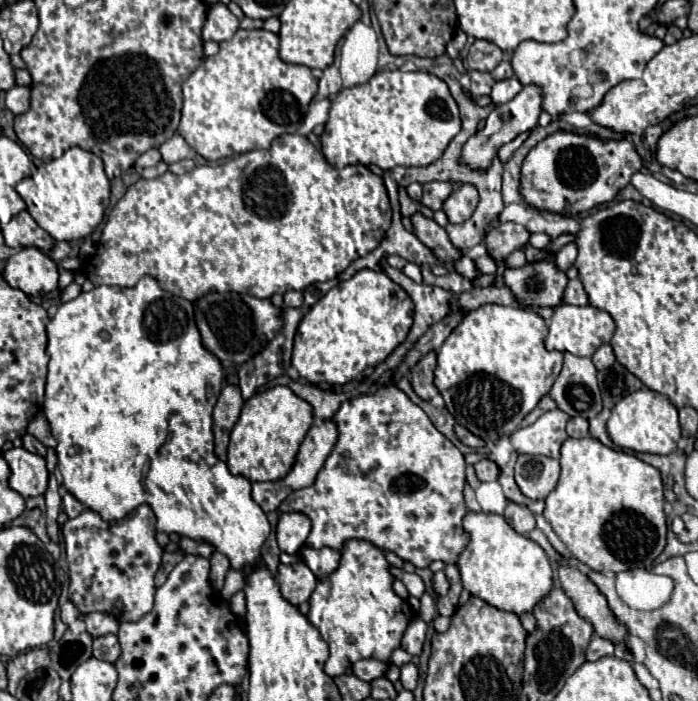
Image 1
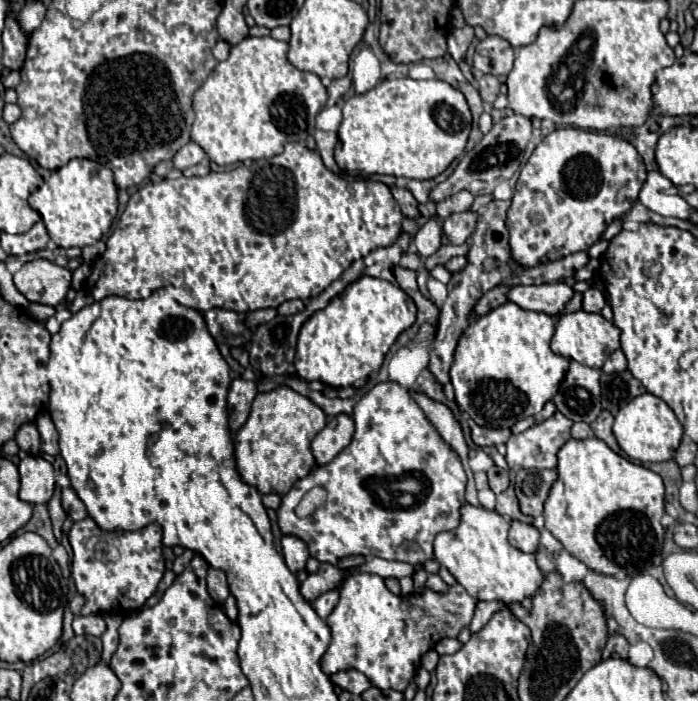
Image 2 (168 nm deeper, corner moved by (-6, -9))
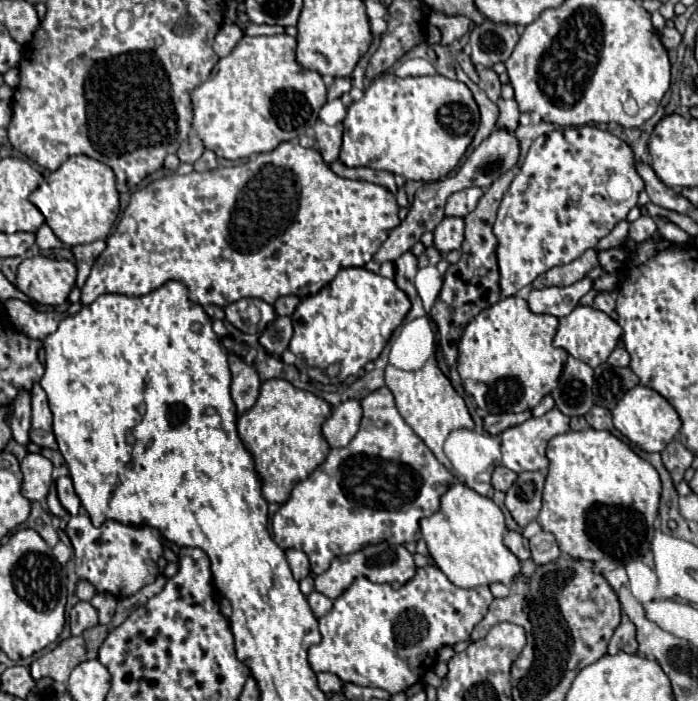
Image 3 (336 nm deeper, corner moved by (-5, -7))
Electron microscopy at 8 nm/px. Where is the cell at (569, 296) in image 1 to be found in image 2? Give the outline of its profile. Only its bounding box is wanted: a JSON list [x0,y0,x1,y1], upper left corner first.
[584,288,606,312]

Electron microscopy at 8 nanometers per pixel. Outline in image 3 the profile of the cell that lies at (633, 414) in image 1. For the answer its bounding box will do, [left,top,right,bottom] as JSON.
[613,384,681,452]

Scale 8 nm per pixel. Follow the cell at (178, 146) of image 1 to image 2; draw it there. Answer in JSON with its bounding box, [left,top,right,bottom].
[172,142,206,170]

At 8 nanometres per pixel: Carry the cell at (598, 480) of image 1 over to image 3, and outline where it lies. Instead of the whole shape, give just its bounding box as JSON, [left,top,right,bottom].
[537,428,661,564]

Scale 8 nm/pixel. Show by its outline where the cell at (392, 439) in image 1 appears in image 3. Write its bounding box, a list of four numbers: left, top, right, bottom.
[271,386,455,574]

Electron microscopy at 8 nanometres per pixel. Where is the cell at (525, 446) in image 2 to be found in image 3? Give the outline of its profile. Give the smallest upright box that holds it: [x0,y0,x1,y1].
[501,408,569,472]

